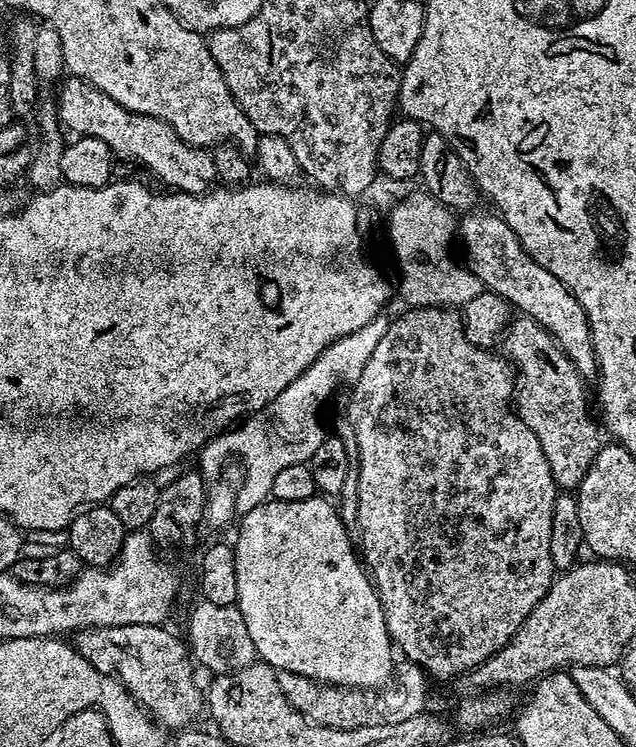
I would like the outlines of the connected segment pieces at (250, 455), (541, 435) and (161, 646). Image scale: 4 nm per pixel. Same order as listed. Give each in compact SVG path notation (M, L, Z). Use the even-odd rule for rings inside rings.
M344 336L335 340L329 348L305 370L274 402L262 412L253 412L251 416L239 421L234 430L215 436L198 453L198 470L205 481L212 482L216 475L237 456L244 463L244 481L239 481L236 489L236 510L243 514L254 510L269 499L274 486L274 477L285 466L294 466L308 462L322 445L326 437L324 422L320 415L324 412L324 403L336 392L339 384L355 382L362 374L366 362L372 353L372 344L356 344L356 336Z
M528 317L515 319L503 342L507 357L513 362L517 373L522 374L522 386L520 388L519 385L516 400L520 419L530 426L538 438L557 487L562 490L577 489L604 445L601 425L598 422L597 425L590 414L586 378L566 355L559 341Z
M158 624L84 628L75 633L74 647L101 676L119 680L140 707L162 722L165 729L184 730L202 712L202 696L200 700L196 680L192 677L194 664L185 641L166 629Z

